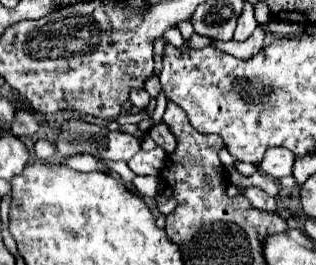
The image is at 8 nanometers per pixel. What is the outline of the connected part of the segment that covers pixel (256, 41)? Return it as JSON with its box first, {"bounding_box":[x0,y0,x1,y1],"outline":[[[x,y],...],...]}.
{"bounding_box":[211,24,267,60],"outline":[[[257,24],[255,32],[245,40],[245,42],[223,42],[223,40],[211,40],[211,46],[213,48],[219,48],[235,58],[241,58],[241,60],[247,60],[251,56],[255,56],[263,44],[265,44],[265,38],[267,38],[267,32],[265,32],[265,24]]]}

